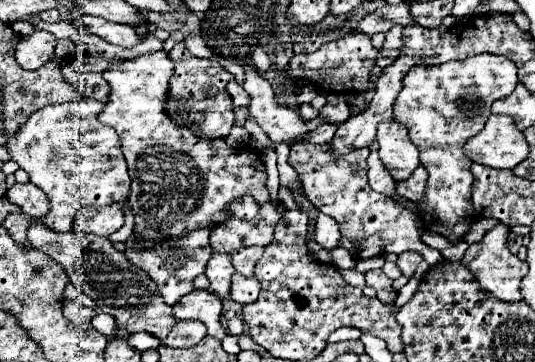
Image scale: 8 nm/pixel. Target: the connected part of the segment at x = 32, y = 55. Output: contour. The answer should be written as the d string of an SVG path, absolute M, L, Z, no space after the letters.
M36 30L32 36L20 40L16 48L16 60L22 68L36 70L42 64L54 60L54 46L56 46L56 38L52 34Z

